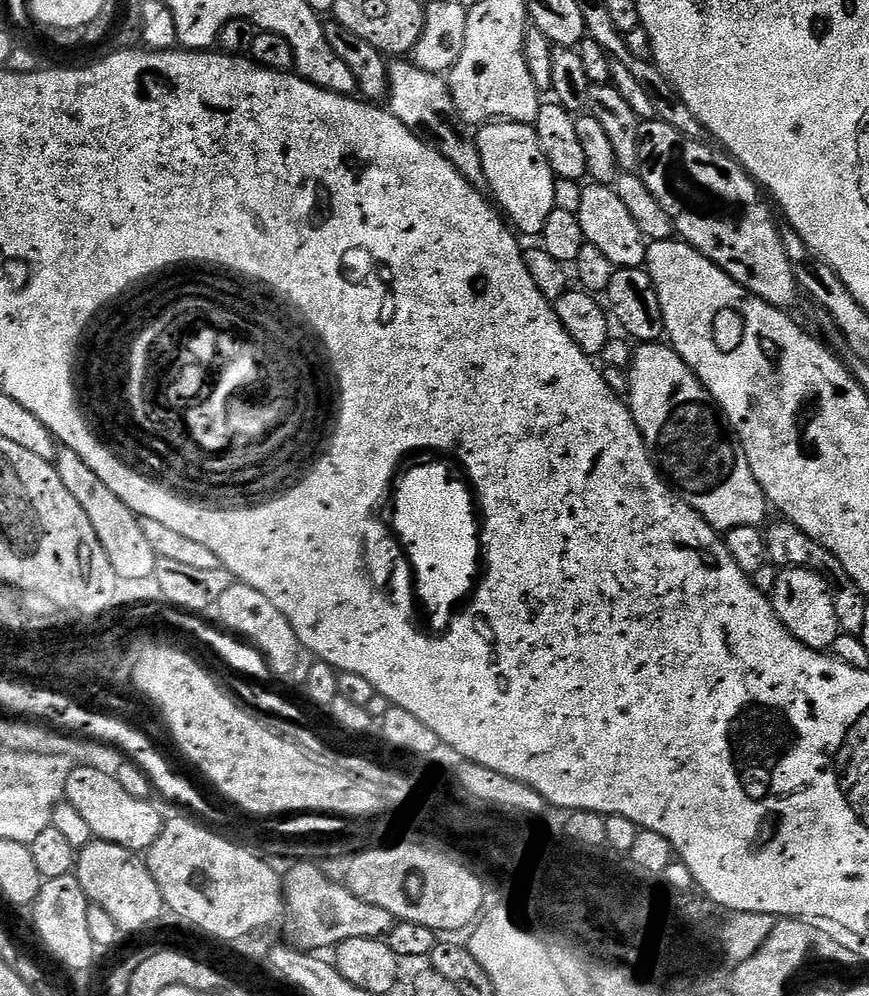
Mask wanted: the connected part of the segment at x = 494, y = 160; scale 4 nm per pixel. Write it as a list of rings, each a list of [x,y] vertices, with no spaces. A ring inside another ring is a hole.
[[[489,122],[475,133],[475,137],[482,154],[482,170],[486,170],[487,191],[491,199],[521,237],[539,237],[540,231],[546,226],[546,218],[550,218],[557,208],[554,190],[558,177],[553,174],[550,162],[538,142],[535,127],[530,124]]]

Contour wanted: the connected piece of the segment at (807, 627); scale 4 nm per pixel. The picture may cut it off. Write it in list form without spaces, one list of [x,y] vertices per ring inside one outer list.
[[[808,566],[785,567],[778,574],[778,582],[774,582],[770,599],[782,626],[786,626],[786,630],[790,630],[798,642],[810,646],[816,652],[828,652],[834,638],[842,635],[838,614],[834,610],[832,589],[819,571]]]

